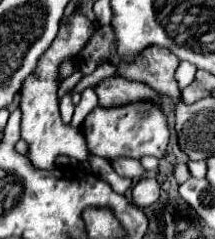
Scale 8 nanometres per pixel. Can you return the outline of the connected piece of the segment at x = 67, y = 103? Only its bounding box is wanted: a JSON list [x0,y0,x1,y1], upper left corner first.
[61,90,75,124]

